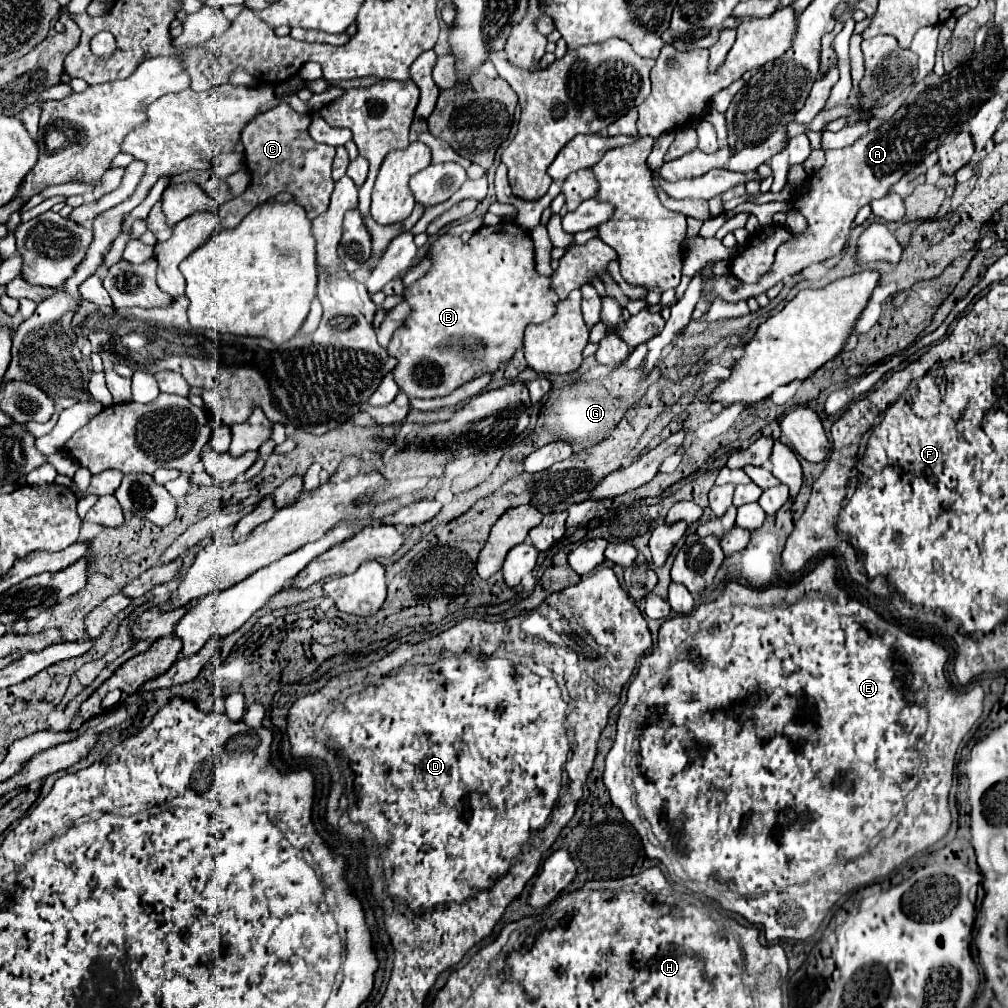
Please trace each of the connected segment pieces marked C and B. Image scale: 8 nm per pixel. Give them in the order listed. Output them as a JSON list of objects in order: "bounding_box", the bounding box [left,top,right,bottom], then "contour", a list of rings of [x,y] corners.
[{"bounding_box":[220,104,334,230],"contour":[[[280,104],[246,124],[246,128],[242,130],[242,144],[246,154],[244,162],[252,176],[252,182],[242,196],[232,198],[220,206],[220,230],[234,228],[254,206],[266,202],[270,196],[276,196],[278,192],[292,194],[294,202],[306,208],[310,220],[328,210],[328,200],[334,188],[330,176],[334,148],[328,144],[314,142],[308,134],[308,126],[310,114],[298,114],[286,104]]]},{"bounding_box":[388,222,560,398],"contour":[[[516,222],[482,226],[468,242],[462,242],[460,236],[442,234],[426,256],[432,266],[420,280],[404,288],[404,300],[410,304],[412,312],[388,344],[388,354],[398,360],[392,370],[394,380],[408,398],[448,396],[458,386],[490,372],[488,366],[502,366],[502,362],[508,362],[510,356],[522,348],[526,326],[552,318],[560,302],[558,294],[552,290],[550,276],[536,272],[534,242]]]}]

